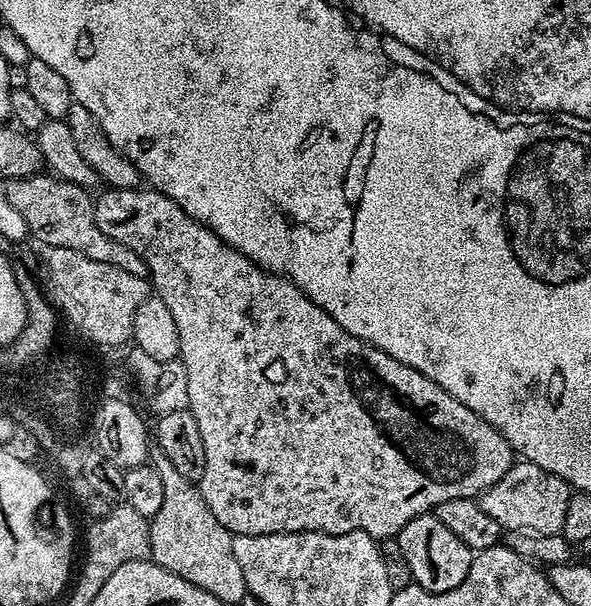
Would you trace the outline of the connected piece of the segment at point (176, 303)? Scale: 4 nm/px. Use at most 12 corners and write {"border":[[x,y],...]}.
{"border":[[172,199],[96,227],[176,319],[230,534],[397,538],[516,463]]}

